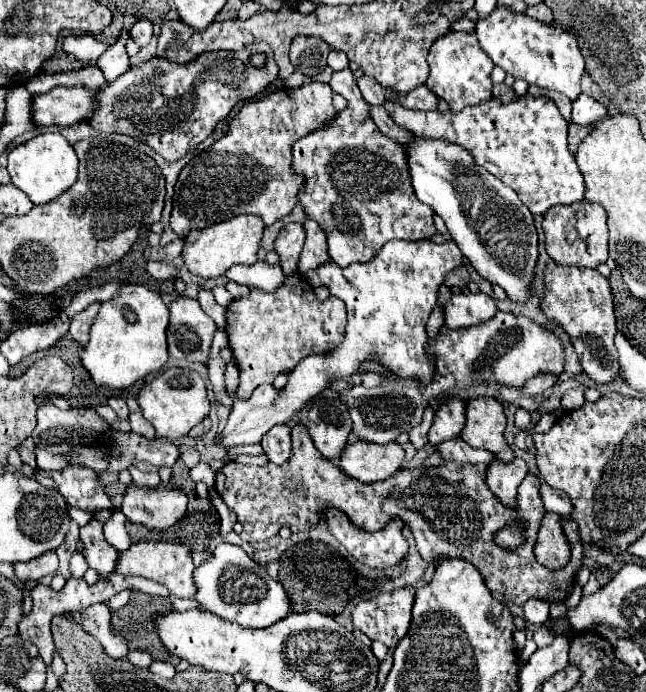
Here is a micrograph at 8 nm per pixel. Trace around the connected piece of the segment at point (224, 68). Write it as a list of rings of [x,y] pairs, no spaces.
[[[252,45],[240,51],[212,51],[202,53],[188,65],[176,65],[166,59],[152,57],[100,89],[100,107],[92,115],[90,125],[96,131],[132,135],[148,143],[166,161],[178,161],[198,147],[214,131],[214,127],[228,117],[238,101],[256,97],[276,81],[278,67],[254,67],[250,63],[252,53]]]

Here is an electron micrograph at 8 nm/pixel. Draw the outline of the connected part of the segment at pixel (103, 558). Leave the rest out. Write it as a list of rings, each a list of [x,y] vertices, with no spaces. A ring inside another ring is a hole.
[[[92,519],[86,527],[80,529],[80,541],[84,543],[84,557],[88,561],[88,567],[98,571],[100,579],[108,579],[116,571],[118,551],[106,543],[102,525],[102,521]]]

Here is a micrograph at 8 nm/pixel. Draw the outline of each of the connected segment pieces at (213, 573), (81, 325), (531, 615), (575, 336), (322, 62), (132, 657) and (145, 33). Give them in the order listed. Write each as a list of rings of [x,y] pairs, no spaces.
[[[222,543],[216,547],[216,551],[212,553],[212,557],[202,563],[200,567],[196,567],[196,587],[198,593],[194,595],[194,599],[210,613],[222,617],[224,621],[232,621],[238,623],[242,627],[250,627],[250,629],[262,629],[262,627],[270,627],[272,623],[276,623],[278,619],[284,619],[292,609],[290,609],[290,597],[286,593],[286,589],[282,587],[280,581],[272,579],[264,567],[260,567],[258,563],[254,563],[246,551],[242,547],[236,545],[228,545]]]
[[[76,317],[70,323],[70,337],[78,341],[82,347],[88,345],[88,331],[90,331],[90,321],[76,321]]]
[[[530,599],[524,605],[524,617],[526,617],[526,621],[530,621],[534,625],[542,625],[548,619],[548,603],[544,603],[540,599]]]
[[[548,261],[546,283],[552,283],[552,291],[546,291],[542,299],[542,311],[548,319],[558,321],[566,329],[576,353],[580,355],[584,373],[600,385],[620,379],[618,351],[614,347],[616,317],[608,279],[602,277],[596,269],[564,267]]]
[[[298,35],[290,47],[290,61],[304,75],[314,75],[326,67],[328,53],[330,47],[322,39]]]
[[[136,649],[136,651],[130,651],[130,653],[128,653],[128,661],[134,663],[134,665],[138,665],[138,667],[150,667],[152,655],[148,655],[148,651]]]
[[[148,19],[138,21],[132,29],[130,29],[130,39],[138,45],[138,47],[146,47],[152,39],[152,23]]]

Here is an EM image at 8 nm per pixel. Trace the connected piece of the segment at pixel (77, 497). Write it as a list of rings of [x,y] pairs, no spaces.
[[[64,467],[62,471],[46,471],[44,475],[56,483],[58,491],[72,507],[82,511],[114,509],[100,477],[90,467]]]

